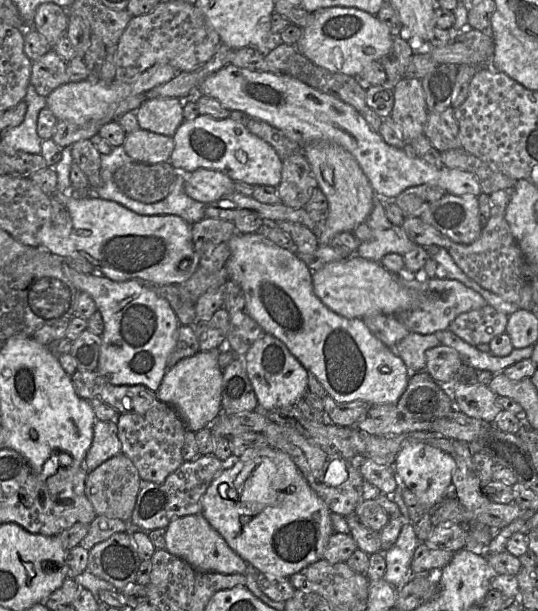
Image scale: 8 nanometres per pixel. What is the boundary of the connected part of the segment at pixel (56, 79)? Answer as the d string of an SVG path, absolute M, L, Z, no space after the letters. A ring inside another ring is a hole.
M54 50L32 61L30 83L36 92L47 97L56 88L68 83L67 62Z

